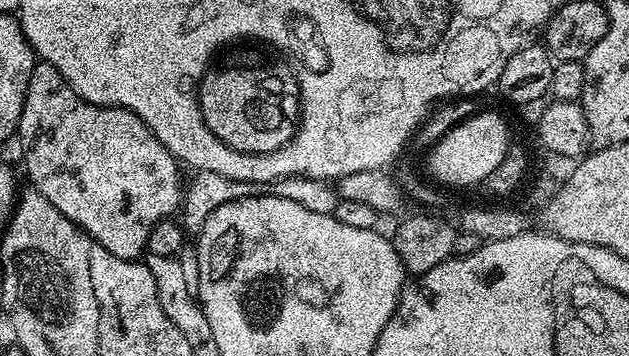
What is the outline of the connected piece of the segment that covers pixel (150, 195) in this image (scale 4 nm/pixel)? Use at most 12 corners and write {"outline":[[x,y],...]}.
{"outline":[[37,63],[18,126],[37,189],[135,261],[182,205],[129,109]]}

